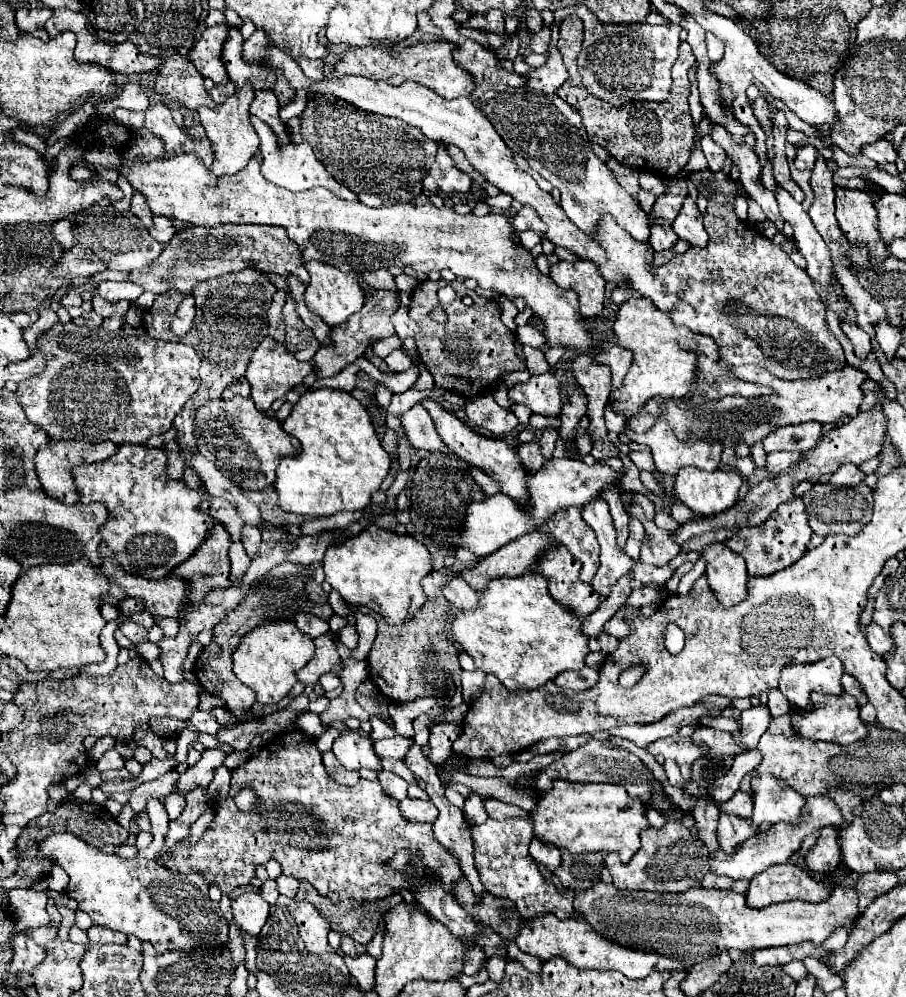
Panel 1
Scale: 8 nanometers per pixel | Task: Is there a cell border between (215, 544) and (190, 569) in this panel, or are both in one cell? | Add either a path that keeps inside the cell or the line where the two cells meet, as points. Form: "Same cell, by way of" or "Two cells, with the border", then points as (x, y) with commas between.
Same cell, by way of (205, 555)

